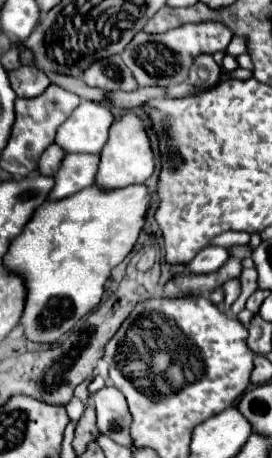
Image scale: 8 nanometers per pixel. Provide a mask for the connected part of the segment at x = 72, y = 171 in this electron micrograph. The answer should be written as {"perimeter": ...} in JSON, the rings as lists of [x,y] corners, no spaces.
{"perimeter":[[[66,154],[60,170],[56,172],[56,184],[50,198],[60,200],[92,186],[98,172],[98,162],[100,154]]]}

